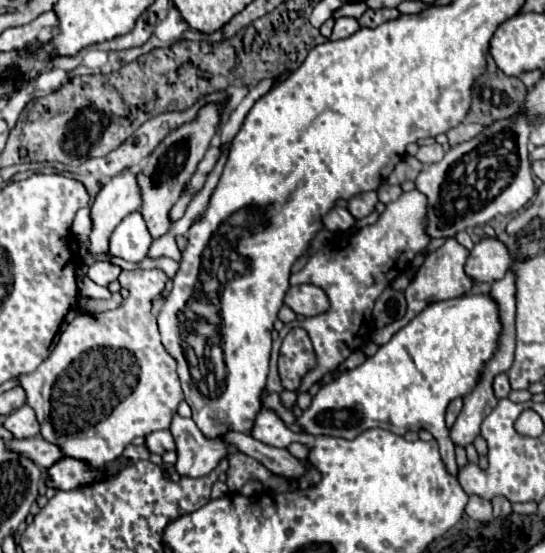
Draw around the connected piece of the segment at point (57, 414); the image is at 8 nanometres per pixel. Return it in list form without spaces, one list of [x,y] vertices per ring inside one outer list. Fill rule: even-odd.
[[[142,268],[122,270],[118,282],[129,292],[118,310],[78,314],[60,336],[50,358],[44,360],[36,372],[18,378],[26,392],[26,404],[36,412],[42,438],[56,444],[64,456],[86,462],[92,470],[102,470],[108,462],[116,460],[136,436],[168,430],[178,404],[184,400],[176,376],[176,362],[164,350],[156,318],[150,312],[152,300],[164,290],[164,272]]]

